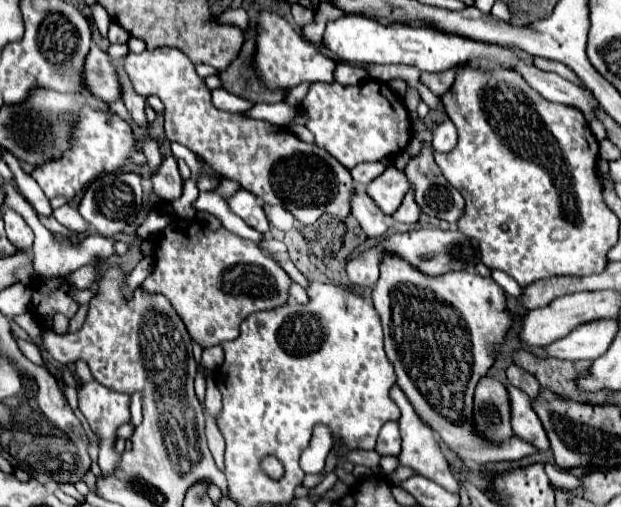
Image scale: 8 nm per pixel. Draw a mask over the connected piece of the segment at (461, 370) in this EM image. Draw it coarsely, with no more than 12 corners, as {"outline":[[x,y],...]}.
{"outline":[[382,259],[372,301],[396,383],[464,461],[486,445],[474,387],[512,323],[468,271],[422,277]]}

